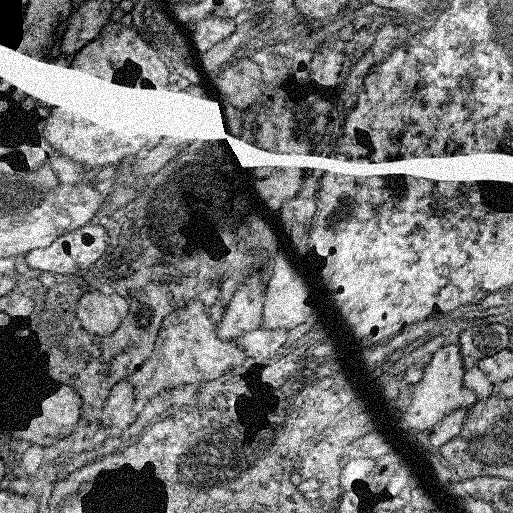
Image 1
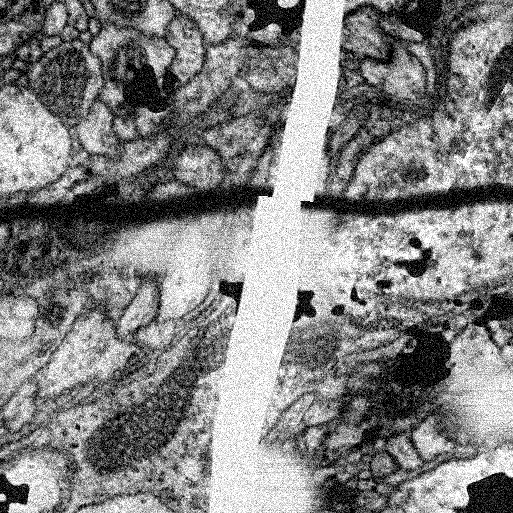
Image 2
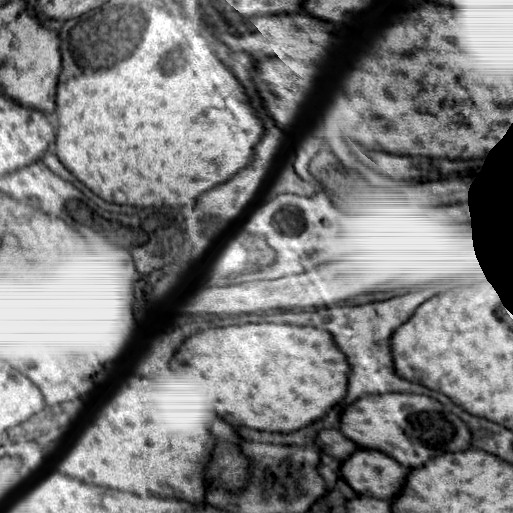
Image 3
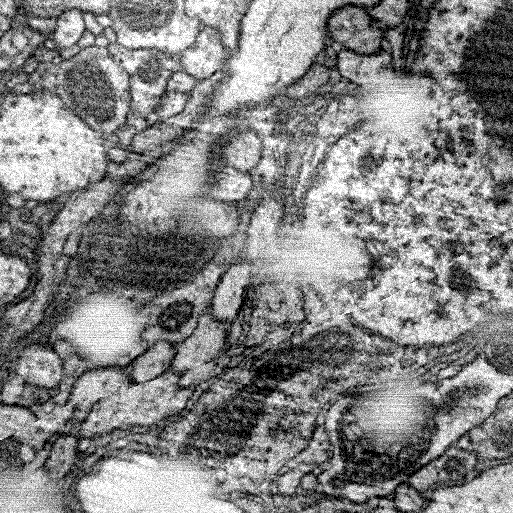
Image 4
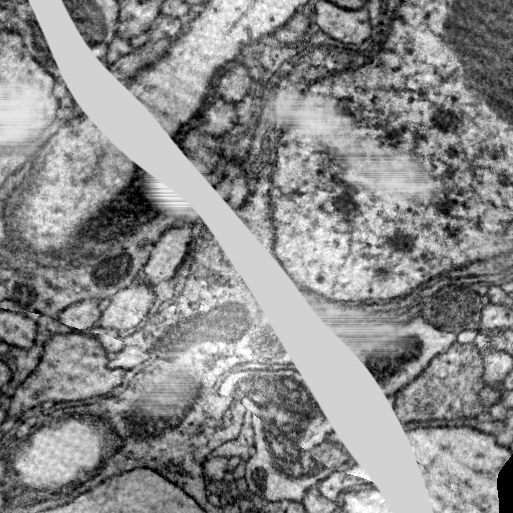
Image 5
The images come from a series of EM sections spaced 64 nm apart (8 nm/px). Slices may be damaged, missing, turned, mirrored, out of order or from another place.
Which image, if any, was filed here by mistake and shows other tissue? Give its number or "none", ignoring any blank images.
3

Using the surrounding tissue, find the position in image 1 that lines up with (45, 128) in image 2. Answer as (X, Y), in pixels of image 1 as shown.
(147, 62)

